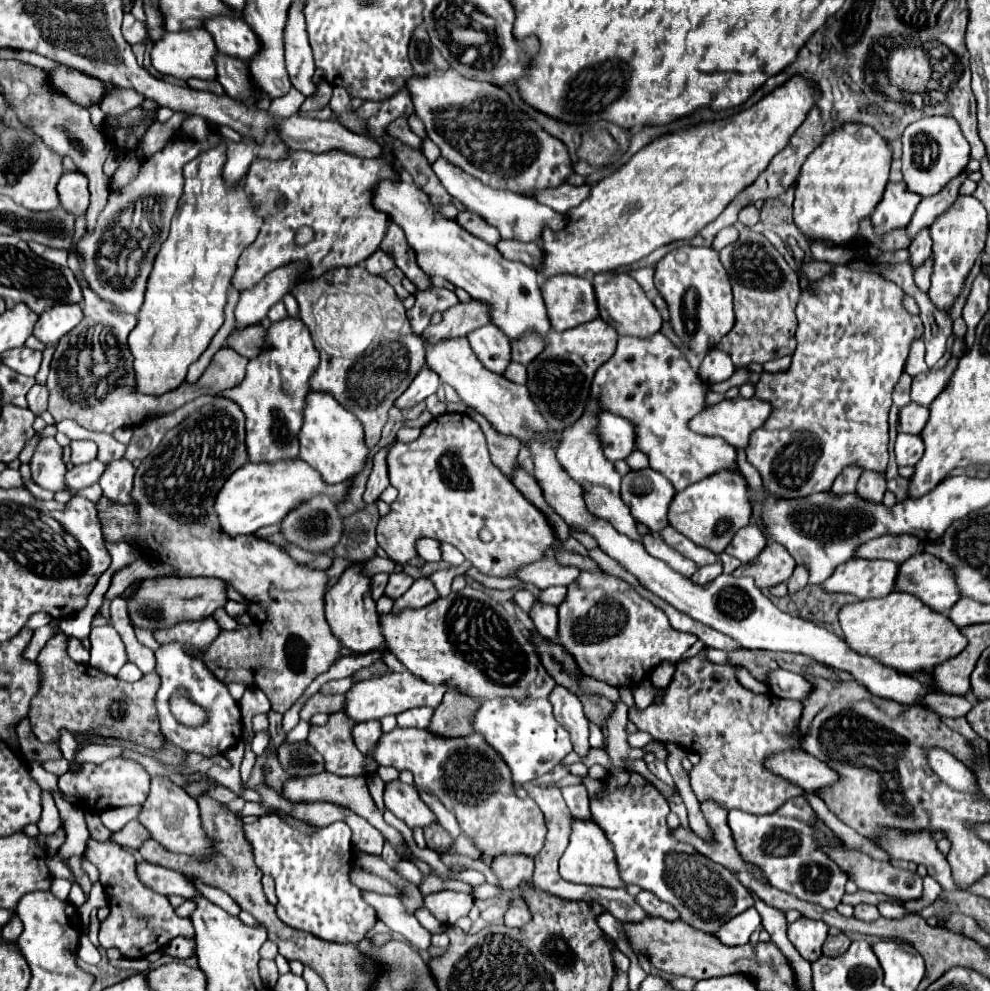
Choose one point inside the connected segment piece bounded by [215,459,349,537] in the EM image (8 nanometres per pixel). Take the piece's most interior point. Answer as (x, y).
(258, 494)

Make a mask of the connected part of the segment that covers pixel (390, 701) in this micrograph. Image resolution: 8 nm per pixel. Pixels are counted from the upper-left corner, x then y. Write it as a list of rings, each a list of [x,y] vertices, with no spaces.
[[[409,671],[403,673],[385,673],[375,679],[367,679],[363,683],[355,683],[347,693],[345,693],[345,705],[343,713],[355,723],[363,721],[379,721],[385,715],[399,715],[407,709],[413,707],[437,707],[441,703],[441,697],[445,695],[447,687],[445,685],[427,685],[423,679],[411,675]]]

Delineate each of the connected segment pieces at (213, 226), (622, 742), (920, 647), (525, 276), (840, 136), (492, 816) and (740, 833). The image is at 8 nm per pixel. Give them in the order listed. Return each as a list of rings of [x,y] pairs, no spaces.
[[[219,145],[211,151],[201,153],[193,161],[183,167],[185,189],[179,199],[177,213],[171,221],[169,239],[163,243],[145,293],[145,303],[137,315],[137,325],[131,329],[127,337],[129,351],[133,355],[133,369],[135,369],[135,389],[143,395],[163,395],[167,391],[177,389],[187,375],[191,363],[195,363],[201,353],[209,347],[213,335],[221,329],[225,315],[223,309],[227,305],[227,297],[231,293],[231,277],[237,267],[237,259],[247,249],[259,233],[263,225],[259,207],[249,201],[243,183],[239,187],[227,187],[221,169],[225,163],[225,147]]]
[[[619,699],[615,701],[613,713],[609,715],[607,753],[615,769],[605,781],[605,793],[597,799],[591,799],[593,821],[611,841],[617,855],[621,879],[627,885],[635,883],[641,889],[655,893],[659,899],[671,903],[685,923],[695,925],[705,933],[713,933],[719,929],[721,923],[727,923],[741,911],[753,907],[755,899],[723,865],[709,861],[691,845],[677,841],[667,825],[669,805],[665,797],[645,777],[625,769],[623,759],[641,759],[649,752],[663,762],[667,758],[667,751],[661,742],[652,741],[645,749],[635,749],[627,743],[627,711],[629,707]]]
[[[893,591],[883,599],[863,599],[845,605],[839,613],[839,621],[849,647],[861,655],[871,655],[879,659],[879,663],[895,667],[901,673],[933,669],[967,647],[967,637],[947,615],[933,611],[919,597],[905,591]]]
[[[381,179],[375,185],[371,203],[377,211],[385,211],[387,217],[405,231],[411,249],[417,253],[417,263],[427,275],[441,277],[465,289],[475,301],[487,303],[491,309],[491,323],[509,339],[523,339],[529,331],[547,337],[551,323],[541,297],[539,275],[531,267],[503,259],[497,247],[483,243],[483,239],[465,231],[457,221],[443,217],[429,201],[427,193],[405,179]]]
[[[847,123],[823,139],[807,157],[795,185],[793,221],[807,241],[851,245],[857,241],[859,221],[875,211],[889,181],[891,149],[879,133],[867,125]]]
[[[393,729],[379,737],[371,757],[377,765],[411,771],[415,785],[437,795],[457,817],[463,833],[469,835],[483,853],[491,857],[501,853],[523,853],[531,857],[543,847],[547,833],[543,813],[533,799],[515,797],[509,767],[481,735],[441,739],[427,729]]]
[[[803,797],[789,799],[785,805],[769,815],[751,815],[737,809],[729,811],[727,815],[727,825],[731,827],[739,855],[743,857],[743,861],[757,865],[769,885],[787,891],[803,901],[821,905],[825,909],[835,909],[845,895],[847,875],[815,847],[815,841],[811,839],[815,823],[831,833],[823,825],[823,821],[817,819],[817,815]]]

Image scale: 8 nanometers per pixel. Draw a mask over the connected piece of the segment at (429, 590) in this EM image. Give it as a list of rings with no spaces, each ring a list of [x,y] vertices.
[[[425,577],[417,579],[411,589],[401,595],[395,603],[393,603],[393,613],[397,611],[403,611],[405,607],[411,607],[411,609],[419,609],[419,607],[427,607],[427,603],[433,603],[437,599],[437,589],[433,587],[433,583]]]

